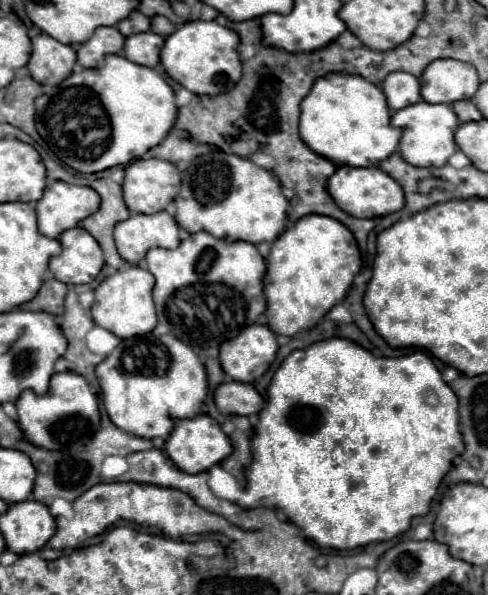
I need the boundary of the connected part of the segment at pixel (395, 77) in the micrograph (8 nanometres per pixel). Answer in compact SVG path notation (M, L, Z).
M391 72L383 80L383 92L391 110L401 110L403 106L415 104L421 100L421 84L409 72Z

